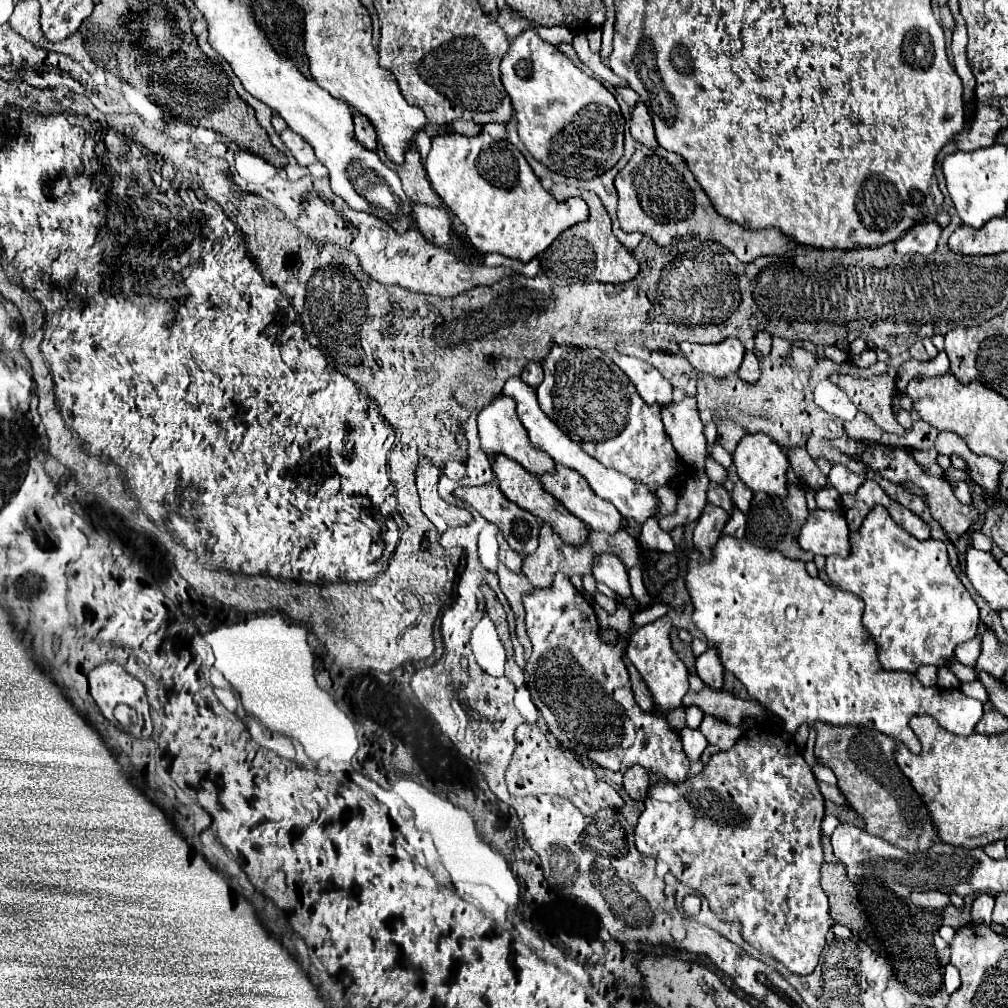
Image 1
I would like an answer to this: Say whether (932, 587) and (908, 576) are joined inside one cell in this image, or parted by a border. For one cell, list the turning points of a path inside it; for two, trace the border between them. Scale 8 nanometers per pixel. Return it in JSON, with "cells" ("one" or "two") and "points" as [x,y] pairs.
{"cells":"one","points":[[924,586]]}

